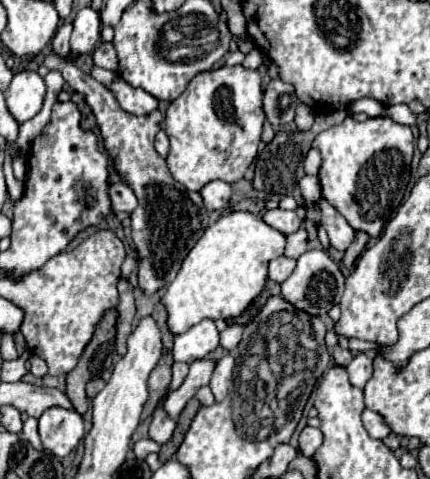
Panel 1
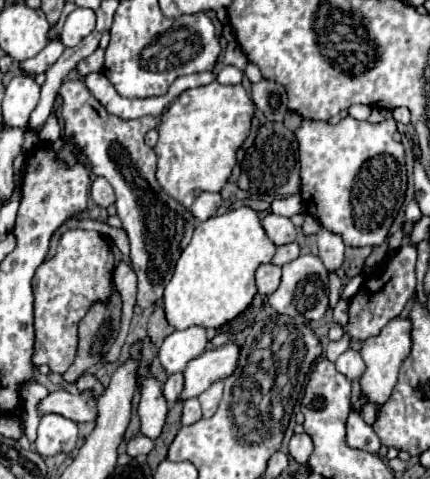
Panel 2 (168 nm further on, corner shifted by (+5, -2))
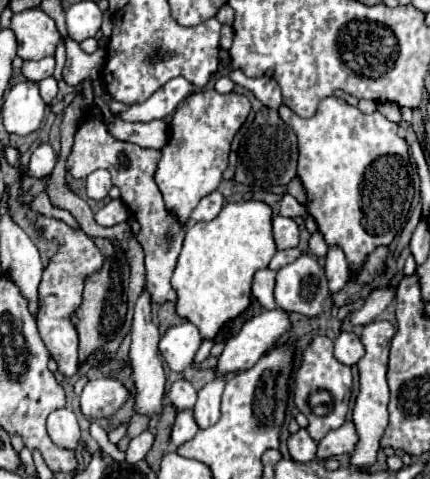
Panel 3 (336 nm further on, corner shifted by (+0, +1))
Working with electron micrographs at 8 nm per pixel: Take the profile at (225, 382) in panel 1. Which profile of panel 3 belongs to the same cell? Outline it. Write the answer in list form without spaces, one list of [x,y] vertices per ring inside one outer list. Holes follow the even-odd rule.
[[[217,376],[211,384],[207,384],[199,390],[197,404],[193,406],[193,414],[195,414],[199,428],[209,428],[219,420],[223,388],[225,388],[225,378]]]

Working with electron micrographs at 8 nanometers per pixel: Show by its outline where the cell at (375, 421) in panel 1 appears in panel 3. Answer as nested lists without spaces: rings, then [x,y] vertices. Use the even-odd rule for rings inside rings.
[[[347,420],[339,430],[329,432],[319,442],[317,456],[319,458],[329,458],[329,456],[337,456],[337,454],[351,454],[355,450],[357,442],[359,442],[359,436],[355,432],[355,424],[351,420]]]

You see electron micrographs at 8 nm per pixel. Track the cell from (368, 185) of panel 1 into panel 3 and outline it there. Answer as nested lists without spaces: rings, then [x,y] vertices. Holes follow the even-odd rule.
[[[325,98],[313,118],[299,118],[287,106],[279,108],[279,116],[285,124],[293,128],[299,142],[299,168],[297,176],[301,178],[307,192],[307,212],[315,218],[319,232],[327,244],[339,244],[351,266],[357,266],[365,260],[369,252],[377,246],[391,244],[395,234],[407,222],[407,212],[413,200],[413,180],[407,142],[397,134],[399,126],[389,122],[383,114],[373,112],[369,116],[361,114],[355,106],[345,104],[339,98]]]

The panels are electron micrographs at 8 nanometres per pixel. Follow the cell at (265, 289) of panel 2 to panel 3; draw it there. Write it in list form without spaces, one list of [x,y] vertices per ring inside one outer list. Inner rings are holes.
[[[263,268],[255,274],[253,278],[253,296],[267,308],[267,310],[275,310],[275,298],[273,298],[273,290],[275,290],[275,274],[269,268]]]

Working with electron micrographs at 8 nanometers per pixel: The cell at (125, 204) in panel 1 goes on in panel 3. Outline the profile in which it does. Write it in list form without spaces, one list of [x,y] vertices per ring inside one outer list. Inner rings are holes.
[[[95,170],[87,176],[87,196],[93,200],[103,200],[111,190],[111,174],[107,170]]]

